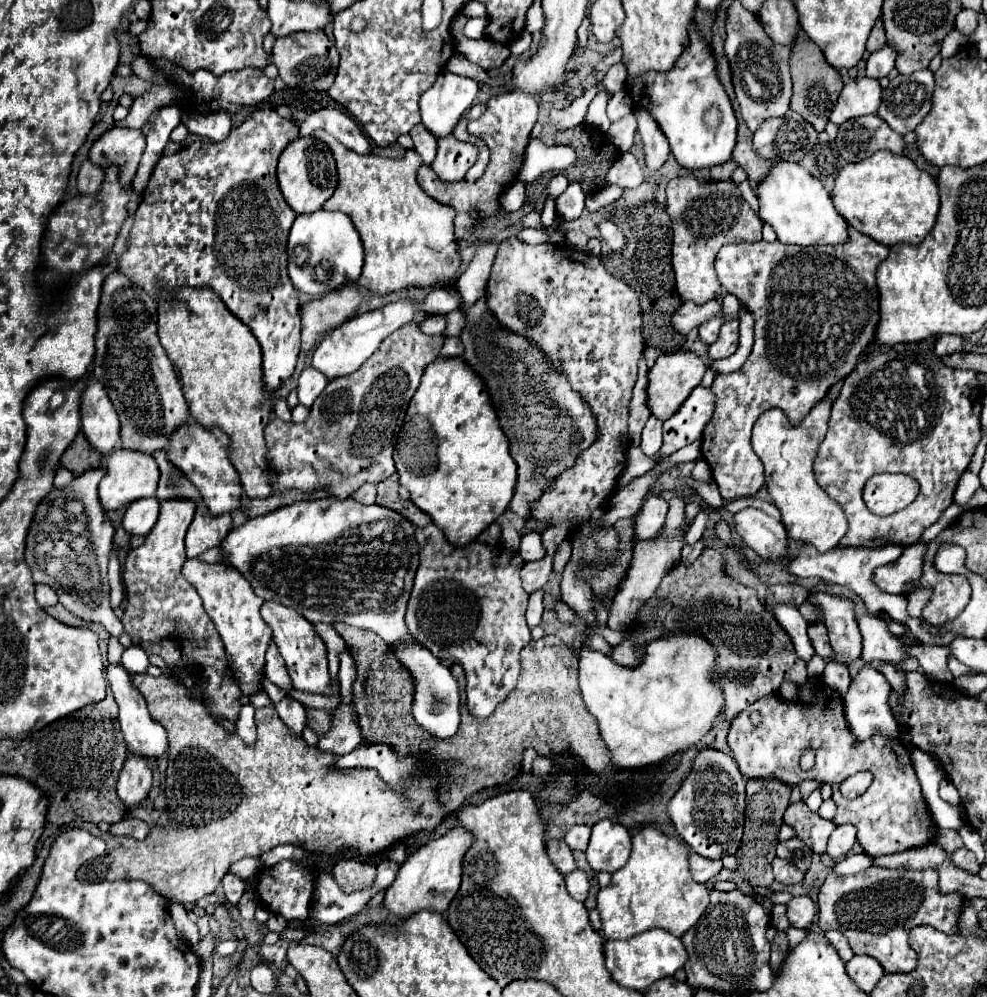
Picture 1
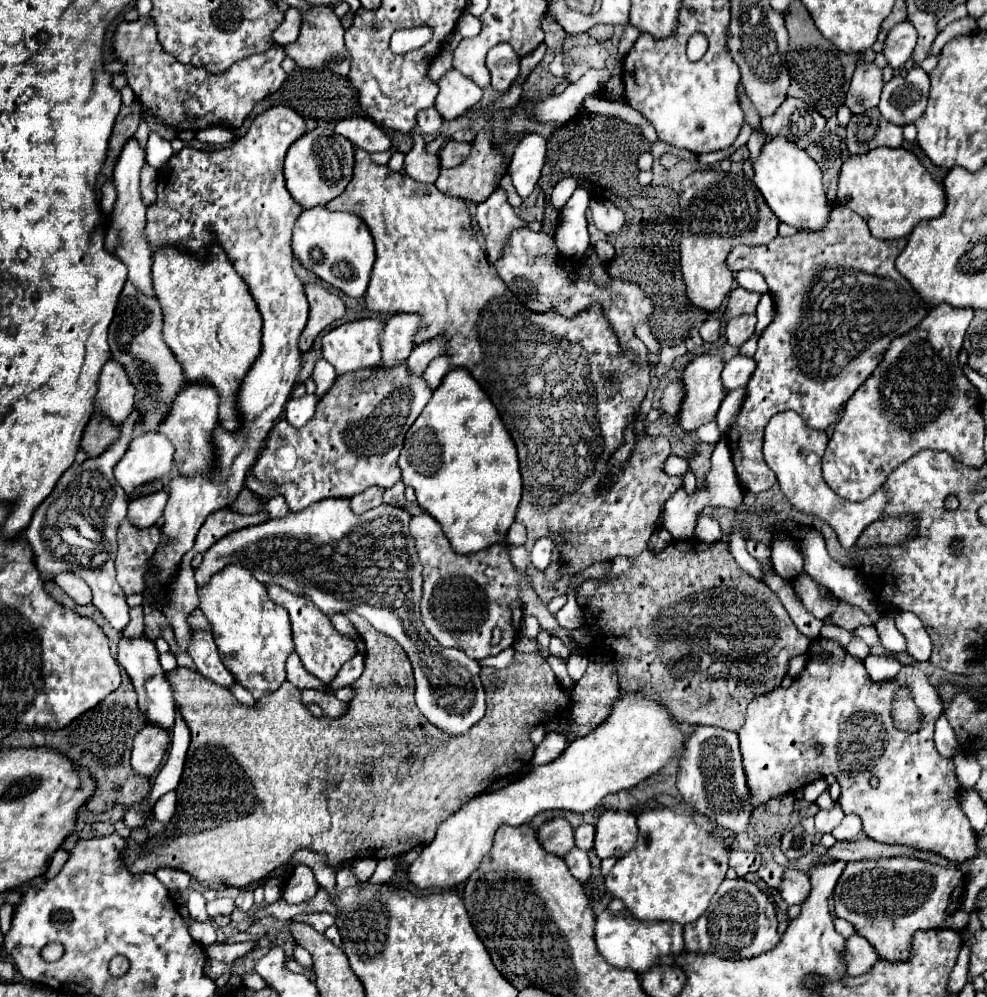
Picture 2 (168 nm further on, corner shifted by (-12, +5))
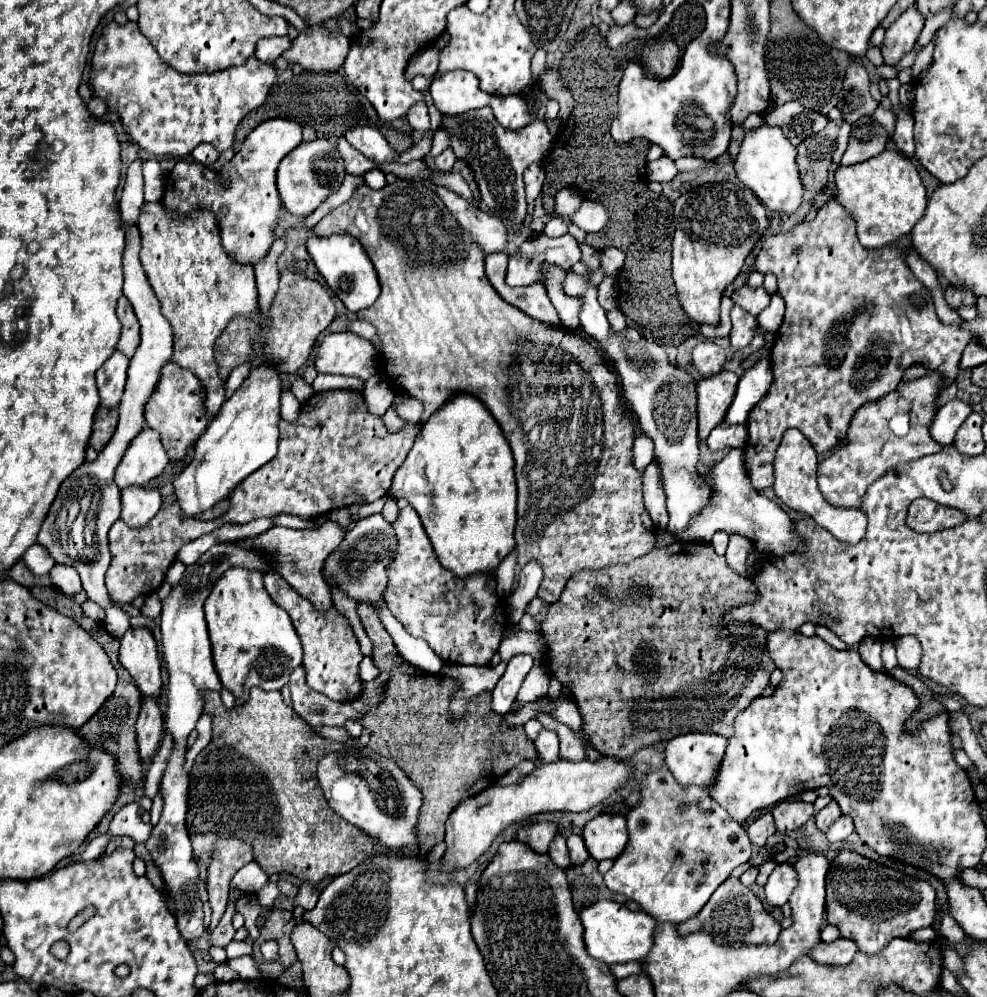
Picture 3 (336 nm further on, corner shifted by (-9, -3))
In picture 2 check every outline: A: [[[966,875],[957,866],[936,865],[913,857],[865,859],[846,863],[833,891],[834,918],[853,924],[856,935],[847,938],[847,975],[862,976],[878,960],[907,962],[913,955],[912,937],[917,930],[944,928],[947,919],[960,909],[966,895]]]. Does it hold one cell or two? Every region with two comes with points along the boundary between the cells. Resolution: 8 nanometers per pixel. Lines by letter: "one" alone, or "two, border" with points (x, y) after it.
A: two, border (856, 933), (861, 935), (881, 958)

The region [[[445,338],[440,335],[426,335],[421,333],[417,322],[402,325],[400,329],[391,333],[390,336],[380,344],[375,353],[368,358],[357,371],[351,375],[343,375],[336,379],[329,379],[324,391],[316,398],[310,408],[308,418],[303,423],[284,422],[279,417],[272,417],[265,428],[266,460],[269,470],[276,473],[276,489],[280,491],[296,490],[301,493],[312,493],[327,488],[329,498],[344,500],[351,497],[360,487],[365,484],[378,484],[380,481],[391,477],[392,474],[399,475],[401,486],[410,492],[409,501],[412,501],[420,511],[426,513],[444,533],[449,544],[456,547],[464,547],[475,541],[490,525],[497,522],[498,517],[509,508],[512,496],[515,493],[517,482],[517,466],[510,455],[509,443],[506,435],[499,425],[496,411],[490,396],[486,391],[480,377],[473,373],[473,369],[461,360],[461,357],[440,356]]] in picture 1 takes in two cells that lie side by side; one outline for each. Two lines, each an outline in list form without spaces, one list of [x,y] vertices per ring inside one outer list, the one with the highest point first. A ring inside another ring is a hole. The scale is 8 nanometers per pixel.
[[[417,322],[402,325],[380,344],[375,353],[357,371],[329,379],[324,391],[310,408],[303,423],[284,422],[272,417],[265,428],[266,460],[269,470],[276,473],[276,489],[312,493],[327,488],[329,498],[344,500],[365,484],[378,484],[396,474],[393,452],[408,404],[412,400],[424,371],[440,356],[445,338],[421,333]]]
[[[439,356],[428,365],[424,376],[422,376],[420,386],[416,389],[412,400],[408,404],[404,423],[402,425],[397,443],[395,445],[395,452],[393,452],[393,460],[395,463],[396,474],[399,475],[399,482],[401,486],[406,487],[410,492],[409,501],[412,501],[420,511],[426,513],[432,519],[432,524],[436,525],[442,533],[444,533],[449,544],[456,547],[464,547],[475,541],[477,537],[484,532],[490,525],[497,522],[498,517],[504,514],[509,508],[512,496],[515,493],[517,482],[517,466],[510,455],[509,443],[506,435],[502,432],[499,425],[496,411],[493,403],[490,401],[490,396],[486,391],[484,383],[480,377],[473,373],[473,369],[461,360],[461,357],[442,357]]]

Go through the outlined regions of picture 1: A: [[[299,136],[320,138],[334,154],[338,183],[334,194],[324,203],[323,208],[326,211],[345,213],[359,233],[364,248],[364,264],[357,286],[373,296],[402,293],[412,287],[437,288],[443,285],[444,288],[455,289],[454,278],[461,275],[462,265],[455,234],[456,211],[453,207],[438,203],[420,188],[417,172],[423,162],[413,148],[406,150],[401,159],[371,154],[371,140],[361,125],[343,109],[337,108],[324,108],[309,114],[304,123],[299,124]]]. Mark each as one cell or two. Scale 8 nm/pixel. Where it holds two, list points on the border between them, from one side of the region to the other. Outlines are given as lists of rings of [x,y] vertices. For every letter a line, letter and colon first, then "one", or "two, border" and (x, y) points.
A: two, border (313, 135), (317, 130), (321, 129), (332, 134), (359, 154), (370, 154)

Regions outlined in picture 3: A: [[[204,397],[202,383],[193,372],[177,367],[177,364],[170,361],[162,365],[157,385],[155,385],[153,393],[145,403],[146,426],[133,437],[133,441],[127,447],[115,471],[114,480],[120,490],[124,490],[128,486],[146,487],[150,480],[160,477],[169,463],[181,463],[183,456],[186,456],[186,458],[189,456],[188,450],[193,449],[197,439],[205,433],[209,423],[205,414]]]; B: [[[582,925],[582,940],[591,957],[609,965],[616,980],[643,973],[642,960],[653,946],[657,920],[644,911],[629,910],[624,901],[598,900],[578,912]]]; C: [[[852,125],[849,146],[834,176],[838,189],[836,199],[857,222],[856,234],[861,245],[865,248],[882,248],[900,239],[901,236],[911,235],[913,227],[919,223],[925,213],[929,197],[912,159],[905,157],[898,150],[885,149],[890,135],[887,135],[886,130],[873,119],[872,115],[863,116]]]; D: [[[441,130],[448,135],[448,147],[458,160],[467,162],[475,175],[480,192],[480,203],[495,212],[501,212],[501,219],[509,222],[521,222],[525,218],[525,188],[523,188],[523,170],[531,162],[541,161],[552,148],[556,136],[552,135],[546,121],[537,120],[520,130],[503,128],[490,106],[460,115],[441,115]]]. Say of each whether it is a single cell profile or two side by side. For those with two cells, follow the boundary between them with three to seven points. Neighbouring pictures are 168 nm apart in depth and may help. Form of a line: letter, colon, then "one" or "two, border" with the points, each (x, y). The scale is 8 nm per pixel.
A: two, border (146, 426), (153, 428), (159, 434), (159, 439), (170, 462)
B: two, border (639, 961), (623, 961), (609, 965)
C: two, border (885, 149), (863, 162), (841, 165)
D: one

